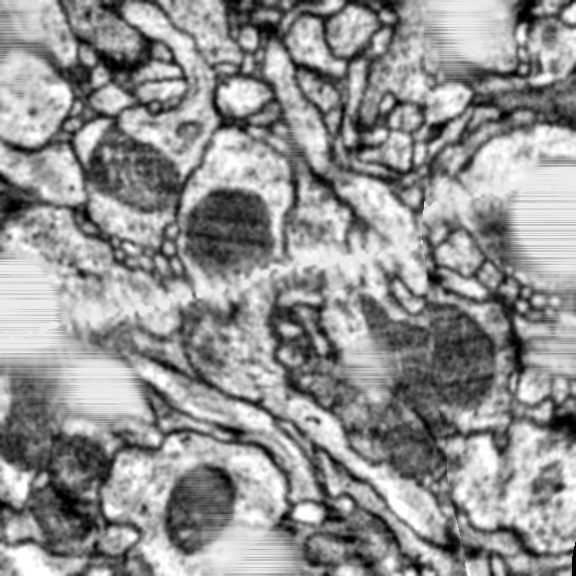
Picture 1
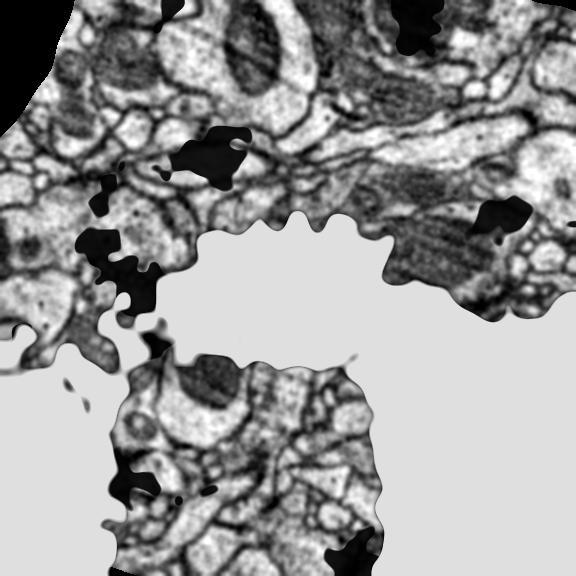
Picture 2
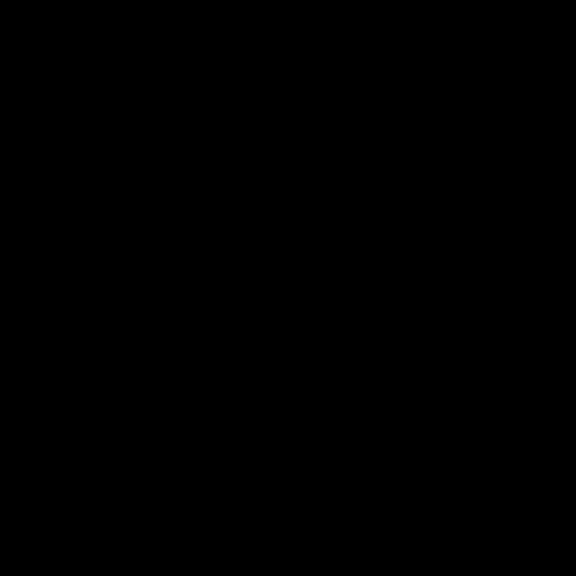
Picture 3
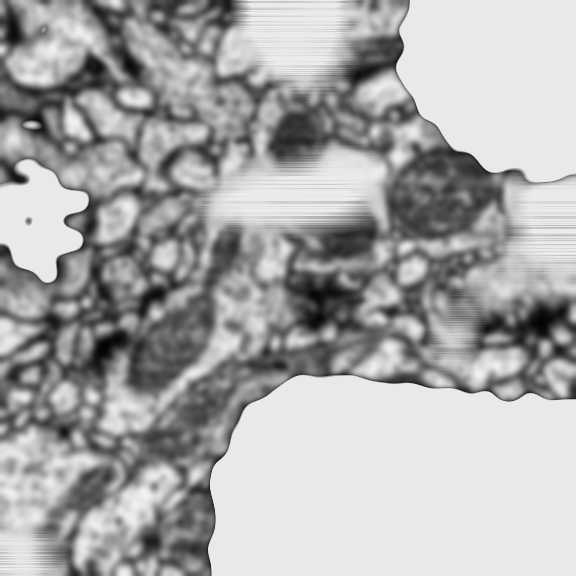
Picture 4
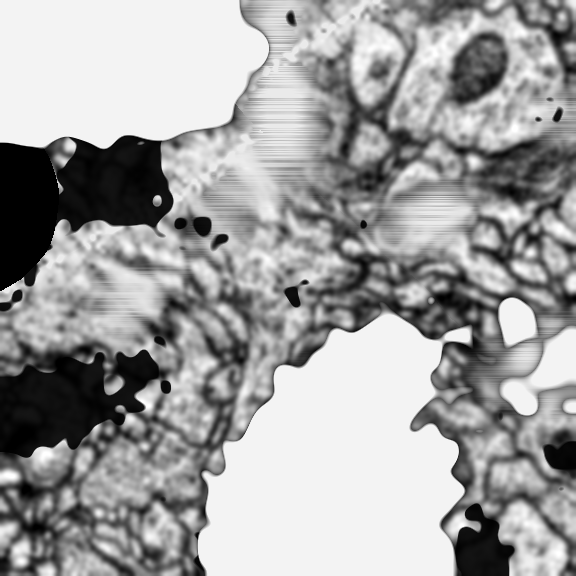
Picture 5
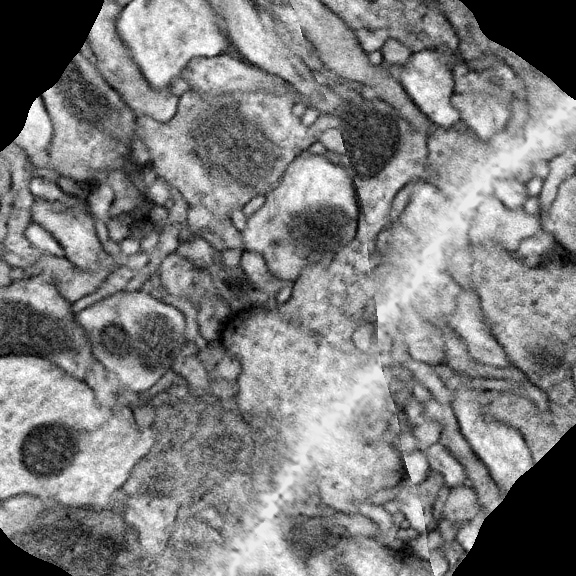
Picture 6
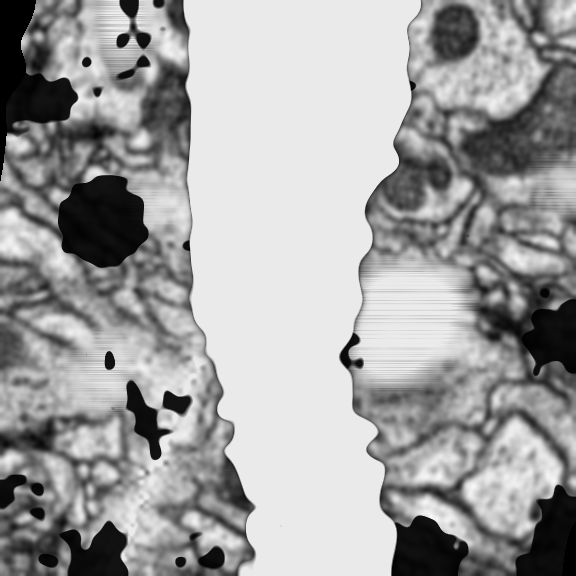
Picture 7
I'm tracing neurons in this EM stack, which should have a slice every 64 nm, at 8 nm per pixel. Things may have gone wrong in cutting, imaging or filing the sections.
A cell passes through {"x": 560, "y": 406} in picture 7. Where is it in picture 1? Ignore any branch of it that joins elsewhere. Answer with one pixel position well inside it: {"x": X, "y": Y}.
{"x": 53, "y": 173}

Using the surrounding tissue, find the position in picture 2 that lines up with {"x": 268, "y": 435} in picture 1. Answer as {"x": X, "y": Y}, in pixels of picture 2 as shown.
{"x": 283, "y": 152}

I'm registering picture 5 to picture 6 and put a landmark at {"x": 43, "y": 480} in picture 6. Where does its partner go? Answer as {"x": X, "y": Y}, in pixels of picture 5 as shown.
{"x": 480, "y": 33}

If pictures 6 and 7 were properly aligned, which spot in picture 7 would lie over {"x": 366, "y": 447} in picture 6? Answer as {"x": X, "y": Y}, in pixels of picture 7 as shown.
{"x": 167, "y": 224}

